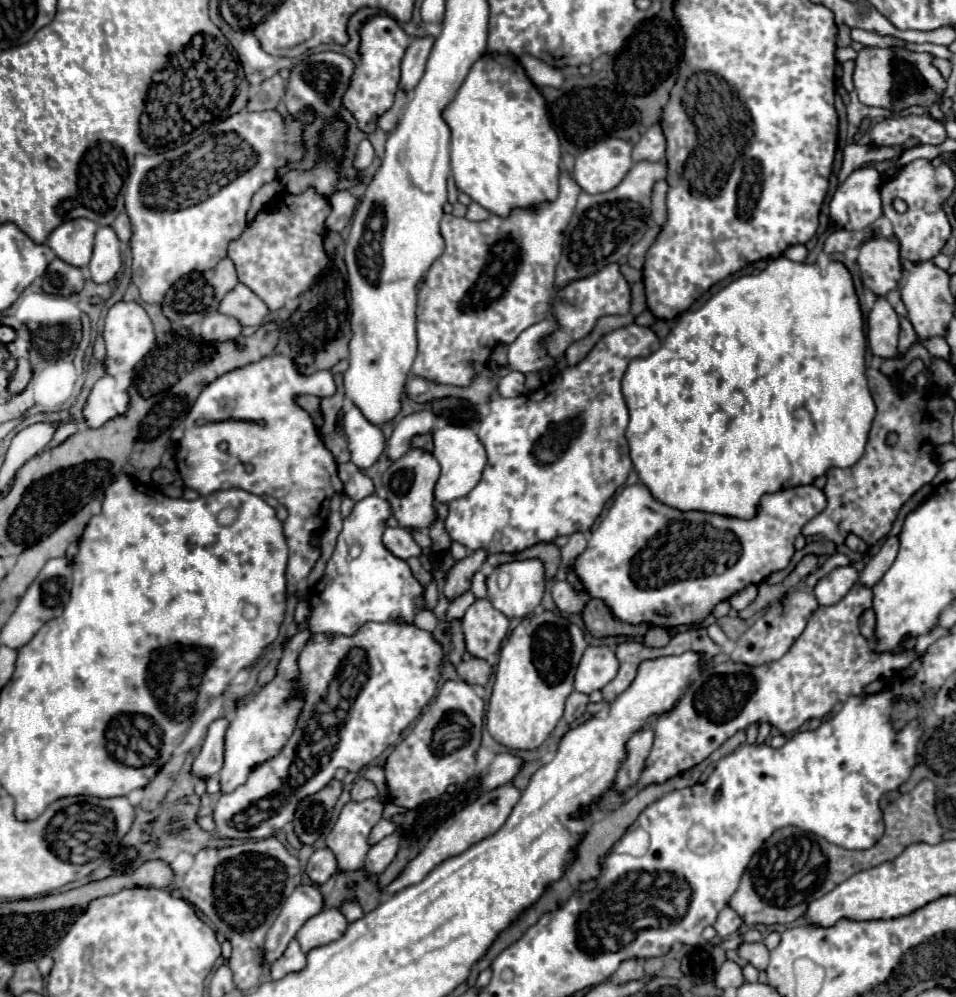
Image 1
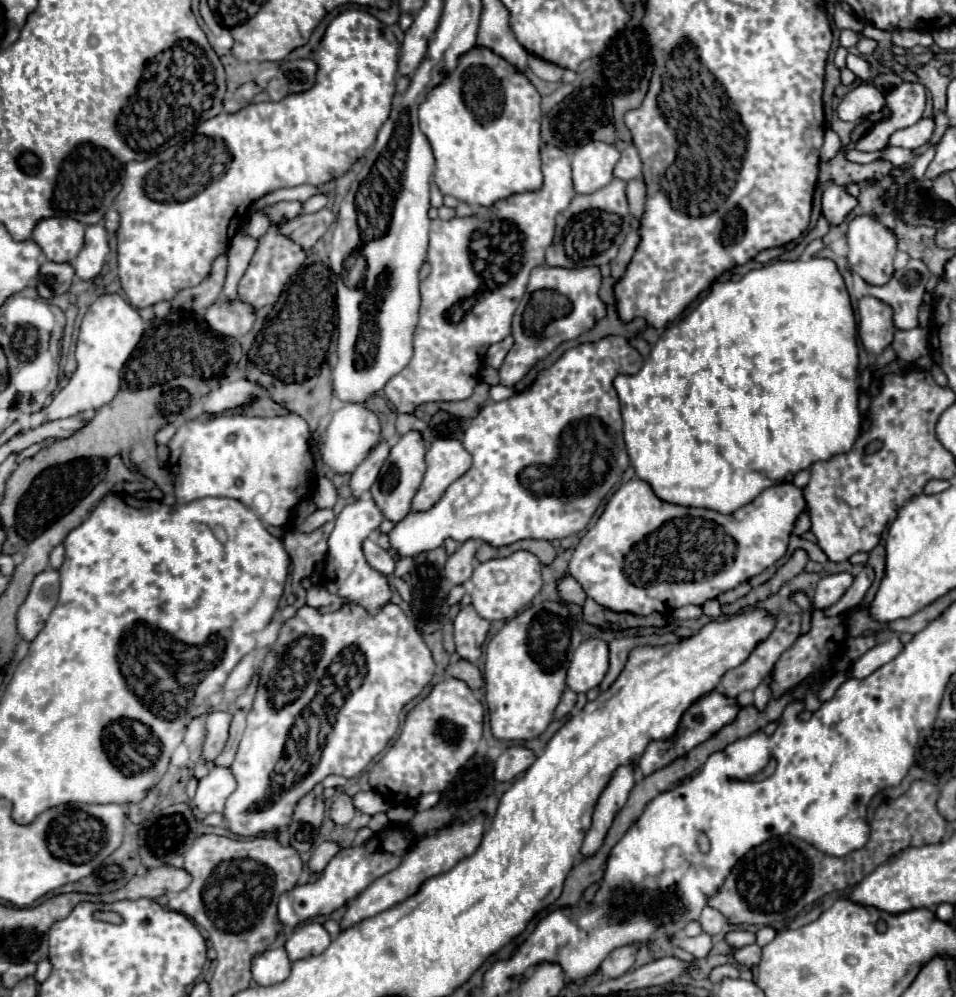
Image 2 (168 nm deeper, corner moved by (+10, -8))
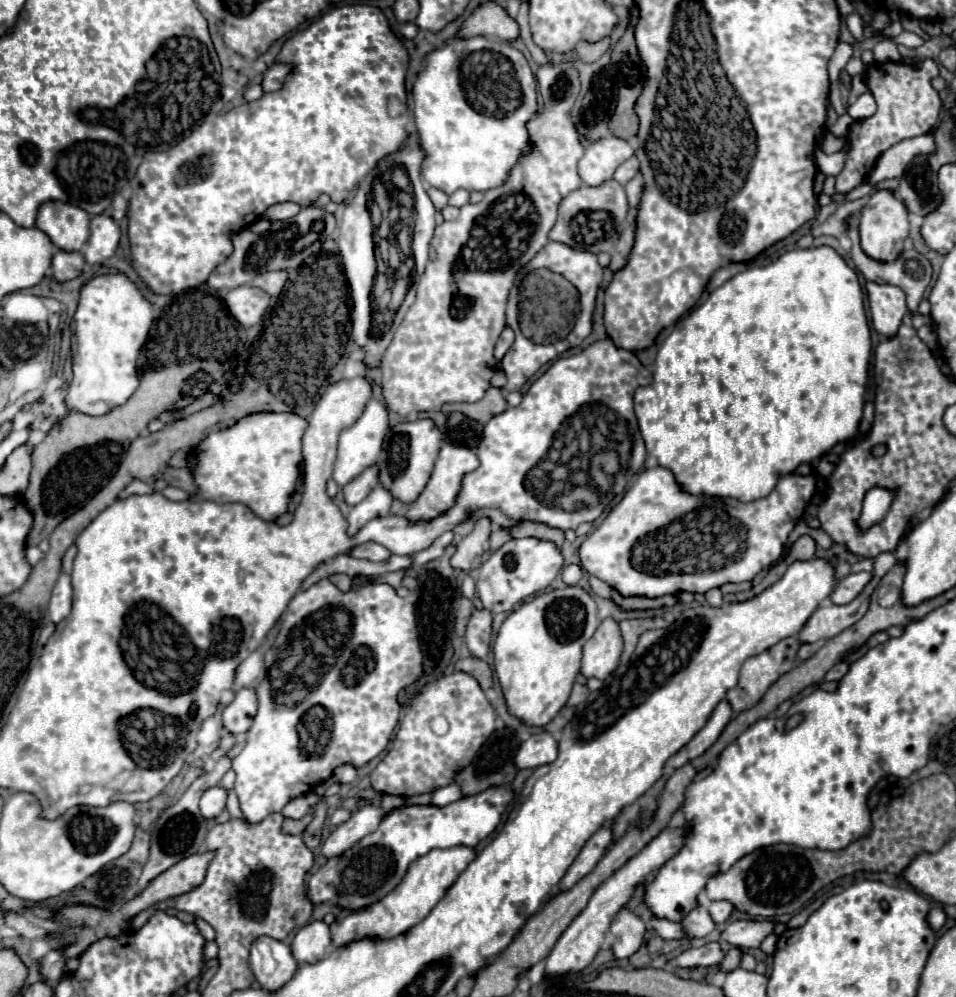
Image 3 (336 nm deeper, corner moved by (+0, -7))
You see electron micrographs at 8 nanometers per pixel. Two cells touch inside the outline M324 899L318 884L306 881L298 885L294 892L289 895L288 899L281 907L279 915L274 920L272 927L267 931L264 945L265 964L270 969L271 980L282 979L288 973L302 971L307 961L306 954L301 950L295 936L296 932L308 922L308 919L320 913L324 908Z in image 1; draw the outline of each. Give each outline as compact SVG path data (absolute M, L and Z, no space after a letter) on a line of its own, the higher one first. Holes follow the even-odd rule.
M306 881L294 889L281 907L272 927L267 931L264 945L266 966L282 956L285 947L295 939L296 932L324 907L318 884Z
M296 938L292 939L290 944L285 947L284 953L279 959L268 965L270 969L271 980L282 979L288 973L302 971L307 961L306 954L301 950Z

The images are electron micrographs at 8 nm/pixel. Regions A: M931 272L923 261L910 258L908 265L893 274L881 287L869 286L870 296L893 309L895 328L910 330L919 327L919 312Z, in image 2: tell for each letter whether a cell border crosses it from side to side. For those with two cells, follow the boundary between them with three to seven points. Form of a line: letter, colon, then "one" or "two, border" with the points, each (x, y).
A: one

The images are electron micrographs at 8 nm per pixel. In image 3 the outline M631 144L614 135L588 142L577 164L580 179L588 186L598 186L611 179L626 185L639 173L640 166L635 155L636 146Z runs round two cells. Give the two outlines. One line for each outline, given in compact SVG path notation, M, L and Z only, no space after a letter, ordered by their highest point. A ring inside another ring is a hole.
M614 135L588 142L584 155L577 164L580 179L588 186L598 186L613 179L616 168L635 155L636 146Z
M633 155L628 158L626 162L620 164L620 166L616 168L616 171L614 171L613 180L619 182L619 184L626 185L628 181L634 178L636 173L639 173L639 166L640 162L638 161L638 158L636 158L636 155Z

